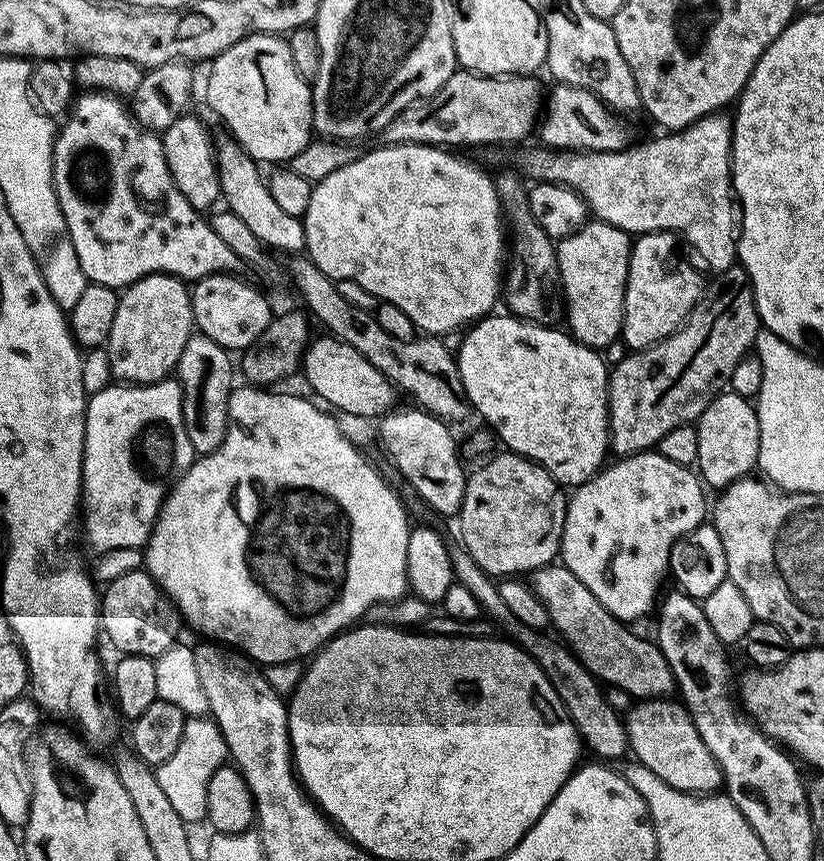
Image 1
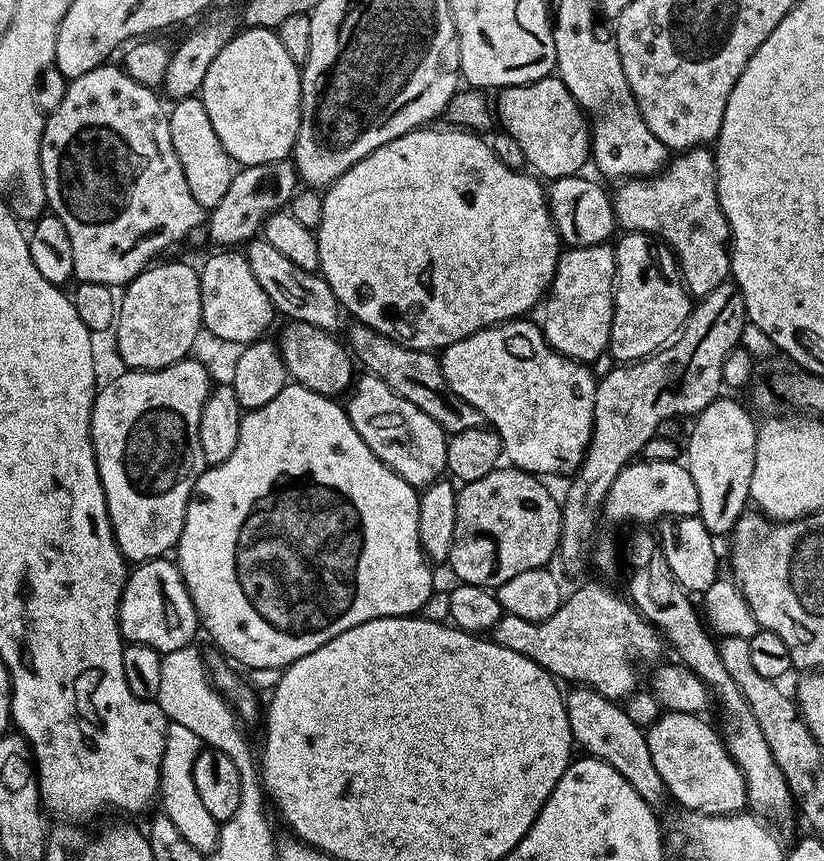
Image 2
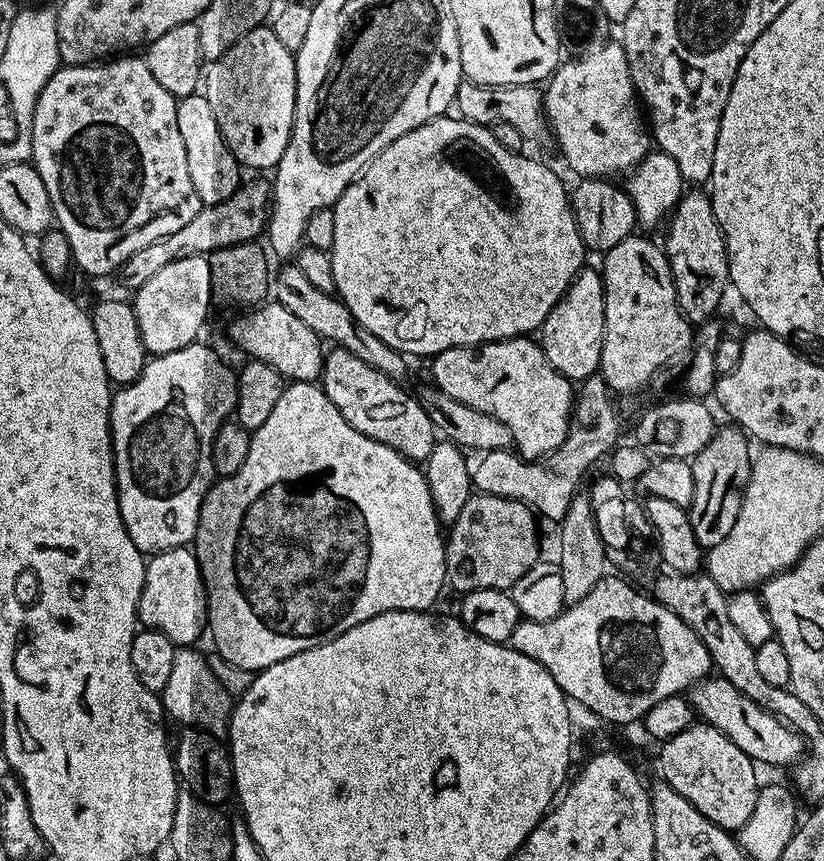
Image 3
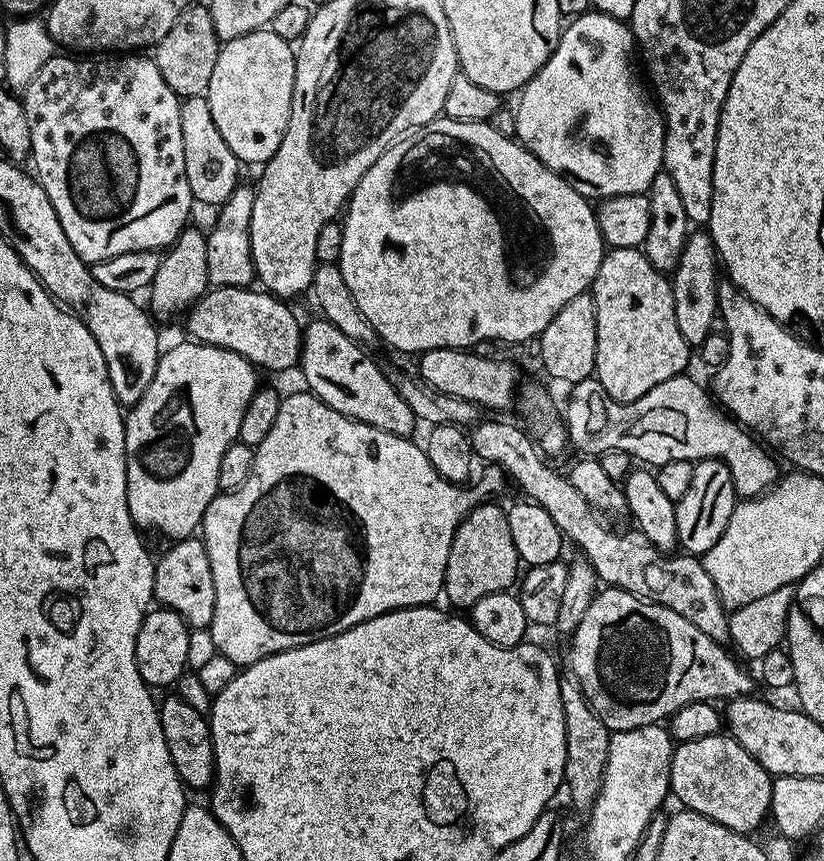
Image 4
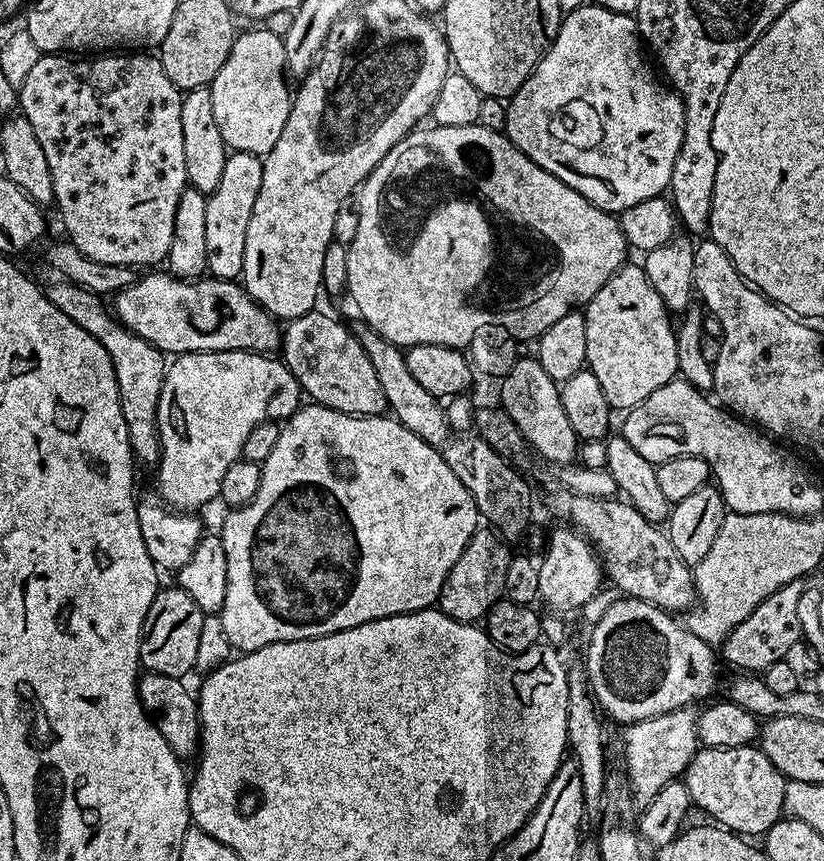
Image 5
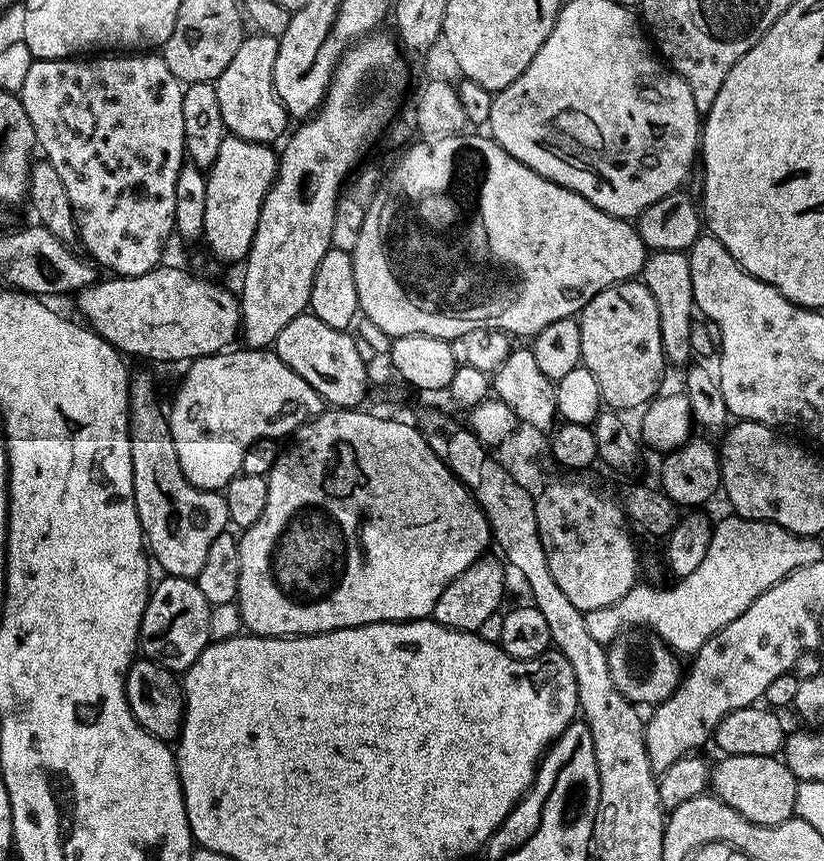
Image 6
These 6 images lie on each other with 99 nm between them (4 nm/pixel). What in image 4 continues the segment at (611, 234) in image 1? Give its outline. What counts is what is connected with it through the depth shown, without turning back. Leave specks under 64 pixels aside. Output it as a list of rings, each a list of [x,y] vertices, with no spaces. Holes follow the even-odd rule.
[[[588,292],[570,298],[538,337],[540,360],[544,368],[556,380],[565,380],[568,386],[589,379],[596,371],[596,347],[598,346],[598,322],[594,302]]]

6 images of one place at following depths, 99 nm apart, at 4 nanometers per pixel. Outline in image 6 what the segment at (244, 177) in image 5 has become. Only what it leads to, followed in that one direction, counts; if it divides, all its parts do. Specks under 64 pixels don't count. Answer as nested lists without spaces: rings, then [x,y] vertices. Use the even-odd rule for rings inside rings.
[[[231,134],[225,135],[222,146],[218,150],[218,158],[212,164],[211,168],[207,169],[208,185],[206,186],[206,218],[204,219],[204,234],[202,237],[203,243],[208,243],[208,248],[220,260],[240,260],[243,261],[247,257],[249,250],[252,249],[252,239],[256,233],[258,226],[258,218],[260,217],[260,208],[264,205],[264,195],[272,188],[272,181],[276,178],[276,170],[278,167],[278,156],[275,151],[267,144],[255,144],[249,140],[243,140],[240,136]]]

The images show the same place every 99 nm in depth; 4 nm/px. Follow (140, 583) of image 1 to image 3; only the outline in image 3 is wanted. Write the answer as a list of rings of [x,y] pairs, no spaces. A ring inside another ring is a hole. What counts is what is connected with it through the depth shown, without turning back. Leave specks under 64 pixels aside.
[[[191,547],[171,548],[147,557],[144,565],[144,585],[136,604],[139,623],[144,628],[166,634],[177,646],[192,646],[208,622],[208,591],[204,588],[204,575]]]

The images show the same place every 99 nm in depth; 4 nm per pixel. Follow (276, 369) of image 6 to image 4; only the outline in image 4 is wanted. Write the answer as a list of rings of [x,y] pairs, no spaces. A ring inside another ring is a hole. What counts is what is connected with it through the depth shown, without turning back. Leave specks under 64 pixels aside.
[[[187,343],[176,344],[161,355],[158,370],[154,370],[154,382],[146,386],[146,394],[127,409],[124,418],[126,502],[130,518],[137,529],[169,536],[172,542],[189,539],[195,533],[192,531],[203,525],[210,502],[221,491],[218,466],[222,466],[222,454],[237,443],[242,414],[246,414],[246,406],[250,406],[250,398],[254,398],[258,387],[257,369],[246,357],[213,344]]]

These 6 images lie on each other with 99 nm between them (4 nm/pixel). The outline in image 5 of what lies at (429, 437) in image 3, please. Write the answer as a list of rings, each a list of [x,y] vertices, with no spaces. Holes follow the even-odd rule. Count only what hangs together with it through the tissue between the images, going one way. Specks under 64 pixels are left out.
[[[321,310],[307,312],[296,320],[287,321],[282,332],[282,359],[284,365],[294,374],[305,393],[308,392],[313,401],[325,404],[339,412],[351,416],[378,416],[389,411],[386,394],[382,394],[382,385],[378,382],[378,374],[374,374],[374,366],[366,350],[357,342],[355,335],[344,324],[339,324],[332,316],[327,316]]]

